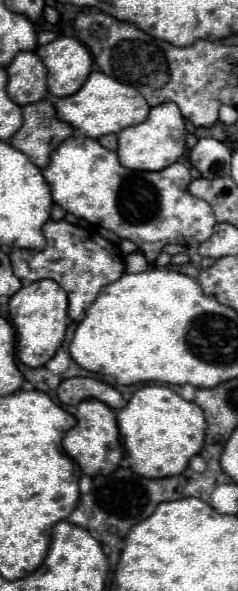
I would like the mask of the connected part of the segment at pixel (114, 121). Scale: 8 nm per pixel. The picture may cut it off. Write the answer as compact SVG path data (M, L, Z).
M92 72L76 94L72 94L68 98L58 98L54 106L56 106L56 114L60 114L60 118L64 118L64 122L68 122L74 130L80 130L88 138L116 134L122 128L140 124L140 122L144 122L144 118L148 116L148 110L150 110L148 102L134 86L122 84L122 82L106 76L104 72Z

